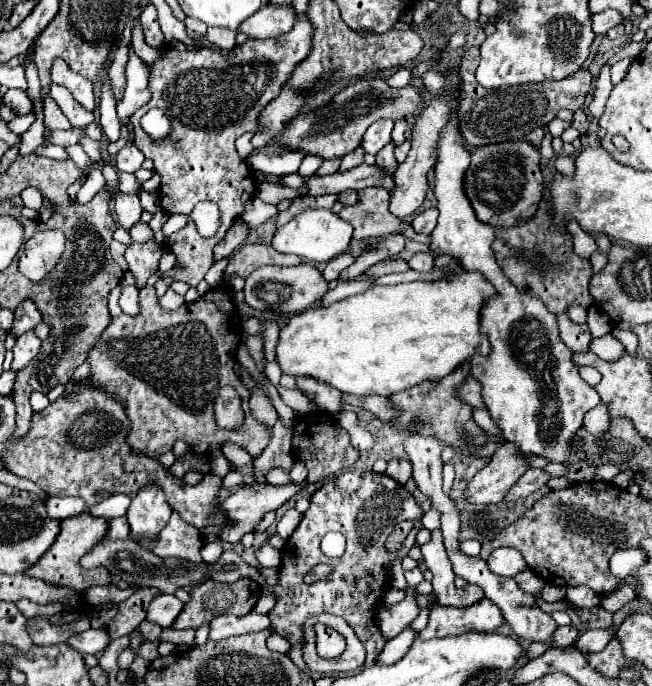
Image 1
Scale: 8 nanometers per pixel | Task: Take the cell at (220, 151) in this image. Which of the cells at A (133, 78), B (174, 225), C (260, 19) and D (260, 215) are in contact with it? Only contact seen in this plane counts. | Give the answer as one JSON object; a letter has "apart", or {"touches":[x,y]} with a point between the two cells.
{"A":{"touches":[148,90]},"B":{"touches":[177,230]},"C":{"touches":[278,35]},"D":{"touches":[245,206]}}

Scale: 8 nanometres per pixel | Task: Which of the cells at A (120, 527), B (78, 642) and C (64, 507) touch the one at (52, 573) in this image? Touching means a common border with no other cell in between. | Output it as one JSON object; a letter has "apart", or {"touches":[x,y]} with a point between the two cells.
{"A":{"touches":[108,527]},"B":"apart","C":{"touches":[73,515]}}

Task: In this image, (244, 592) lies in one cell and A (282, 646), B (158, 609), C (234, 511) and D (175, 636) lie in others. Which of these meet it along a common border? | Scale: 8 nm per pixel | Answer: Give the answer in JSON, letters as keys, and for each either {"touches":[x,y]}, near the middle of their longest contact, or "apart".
{"A":"apart","B":{"touches":[177,616]},"C":"apart","D":{"touches":[183,629]}}

